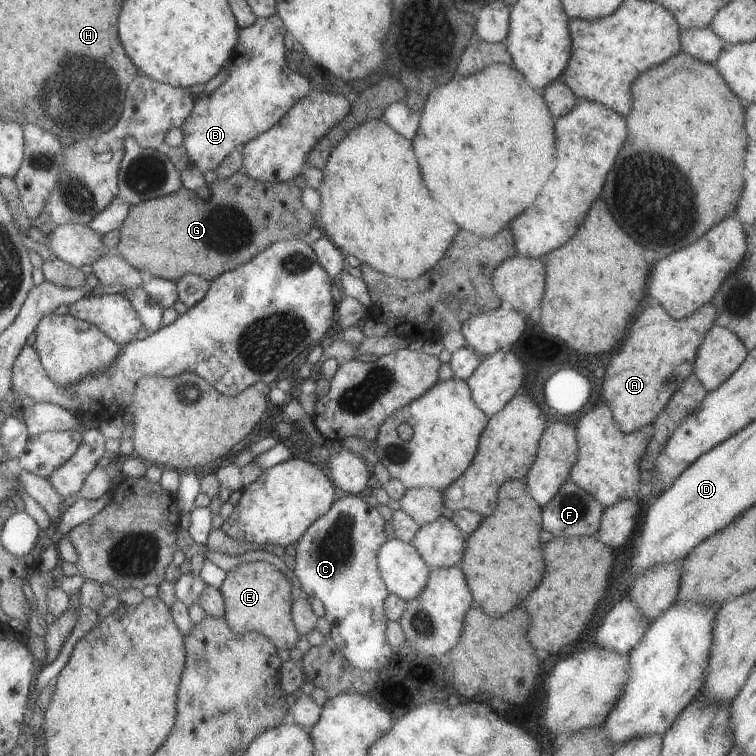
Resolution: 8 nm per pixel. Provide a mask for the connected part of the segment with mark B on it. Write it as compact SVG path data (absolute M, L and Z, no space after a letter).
M278 14L257 18L252 26L239 29L235 52L226 64L229 66L230 74L224 83L203 100L196 99L192 112L181 129L183 130L183 147L187 150L189 162L202 173L214 171L237 146L264 134L288 113L292 106L314 90L308 78L292 70L285 59L287 55L286 47L284 47L286 32L285 22Z

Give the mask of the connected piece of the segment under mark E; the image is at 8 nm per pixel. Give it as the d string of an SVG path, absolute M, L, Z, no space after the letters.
M266 561L241 563L227 572L220 588L225 600L226 622L238 634L256 631L267 636L278 650L296 647L300 636L295 627L291 606L293 584L283 572L283 567Z

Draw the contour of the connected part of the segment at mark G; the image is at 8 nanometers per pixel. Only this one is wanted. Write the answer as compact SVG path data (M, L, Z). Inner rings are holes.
M238 172L230 178L217 178L207 187L207 199L202 199L196 191L183 186L169 195L131 206L126 220L119 228L121 239L116 252L140 272L150 272L152 277L176 282L185 274L192 273L212 282L222 273L252 260L275 242L306 240L306 234L317 225L315 216L301 200L302 190L291 181L270 184Z

